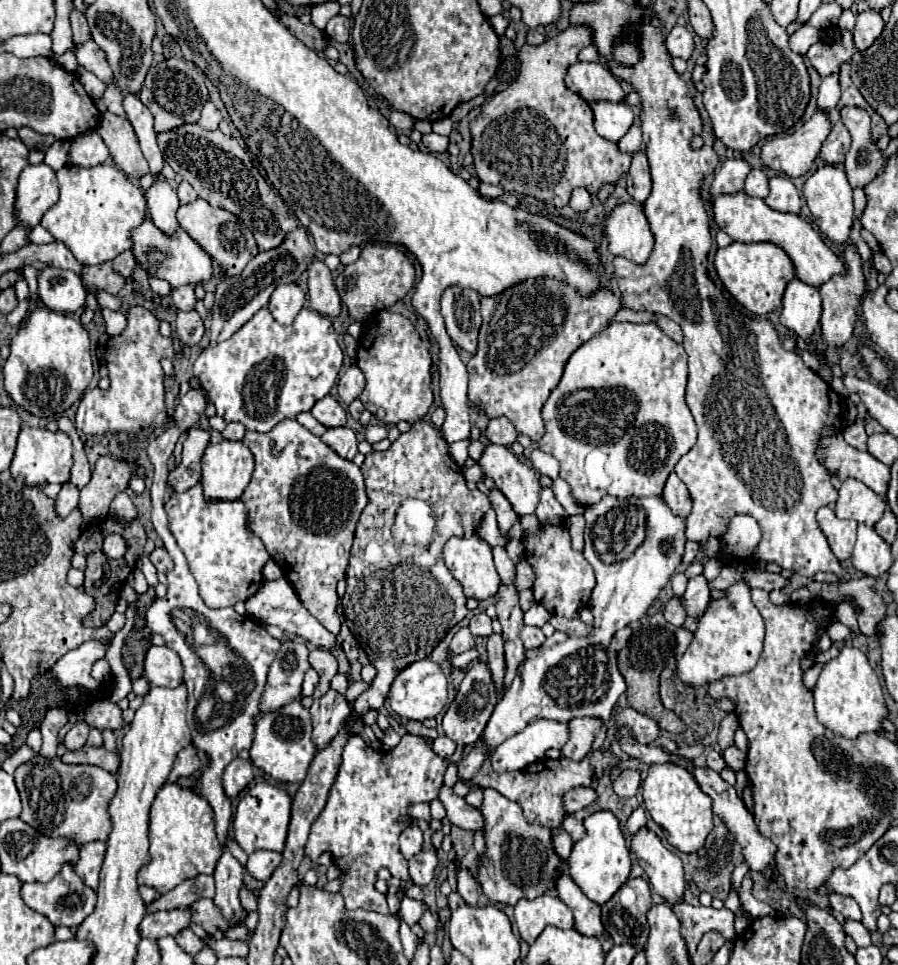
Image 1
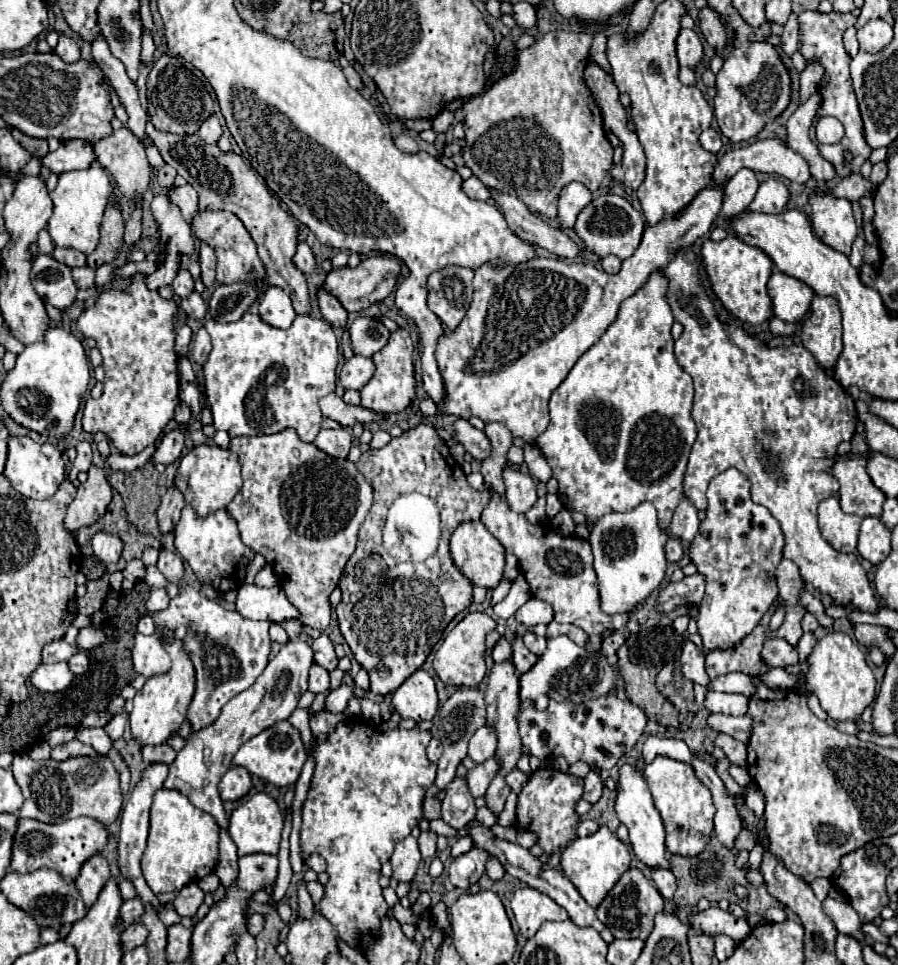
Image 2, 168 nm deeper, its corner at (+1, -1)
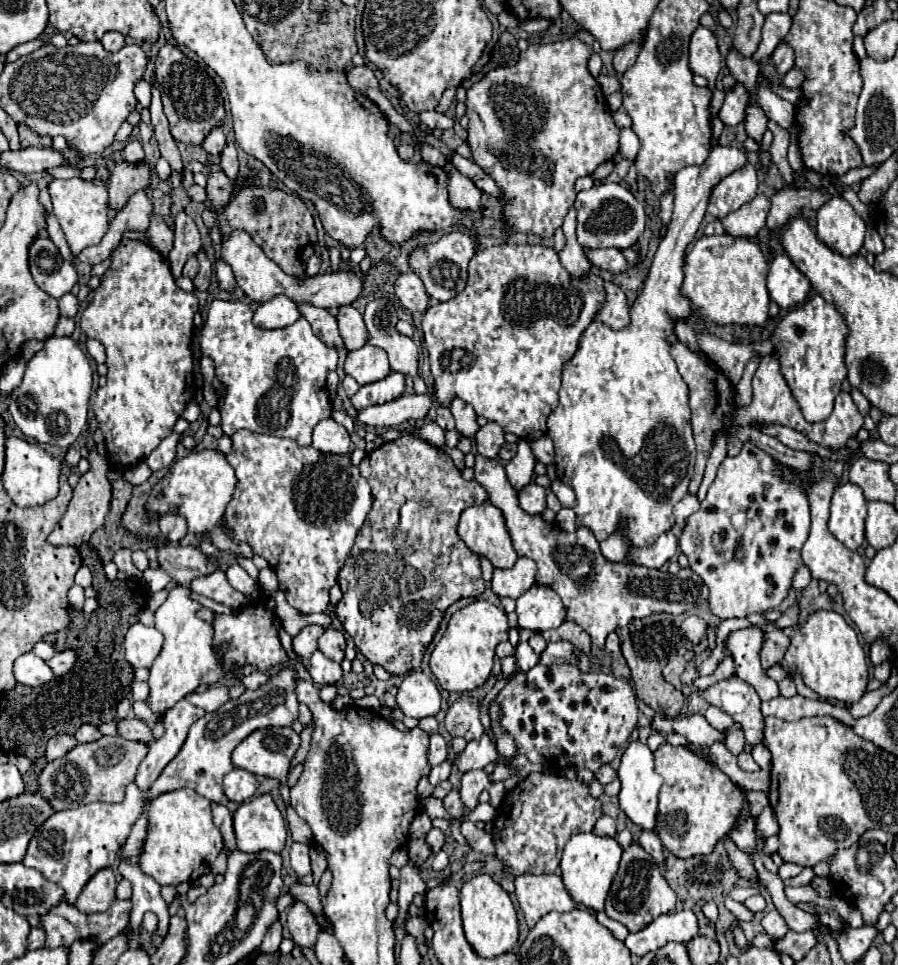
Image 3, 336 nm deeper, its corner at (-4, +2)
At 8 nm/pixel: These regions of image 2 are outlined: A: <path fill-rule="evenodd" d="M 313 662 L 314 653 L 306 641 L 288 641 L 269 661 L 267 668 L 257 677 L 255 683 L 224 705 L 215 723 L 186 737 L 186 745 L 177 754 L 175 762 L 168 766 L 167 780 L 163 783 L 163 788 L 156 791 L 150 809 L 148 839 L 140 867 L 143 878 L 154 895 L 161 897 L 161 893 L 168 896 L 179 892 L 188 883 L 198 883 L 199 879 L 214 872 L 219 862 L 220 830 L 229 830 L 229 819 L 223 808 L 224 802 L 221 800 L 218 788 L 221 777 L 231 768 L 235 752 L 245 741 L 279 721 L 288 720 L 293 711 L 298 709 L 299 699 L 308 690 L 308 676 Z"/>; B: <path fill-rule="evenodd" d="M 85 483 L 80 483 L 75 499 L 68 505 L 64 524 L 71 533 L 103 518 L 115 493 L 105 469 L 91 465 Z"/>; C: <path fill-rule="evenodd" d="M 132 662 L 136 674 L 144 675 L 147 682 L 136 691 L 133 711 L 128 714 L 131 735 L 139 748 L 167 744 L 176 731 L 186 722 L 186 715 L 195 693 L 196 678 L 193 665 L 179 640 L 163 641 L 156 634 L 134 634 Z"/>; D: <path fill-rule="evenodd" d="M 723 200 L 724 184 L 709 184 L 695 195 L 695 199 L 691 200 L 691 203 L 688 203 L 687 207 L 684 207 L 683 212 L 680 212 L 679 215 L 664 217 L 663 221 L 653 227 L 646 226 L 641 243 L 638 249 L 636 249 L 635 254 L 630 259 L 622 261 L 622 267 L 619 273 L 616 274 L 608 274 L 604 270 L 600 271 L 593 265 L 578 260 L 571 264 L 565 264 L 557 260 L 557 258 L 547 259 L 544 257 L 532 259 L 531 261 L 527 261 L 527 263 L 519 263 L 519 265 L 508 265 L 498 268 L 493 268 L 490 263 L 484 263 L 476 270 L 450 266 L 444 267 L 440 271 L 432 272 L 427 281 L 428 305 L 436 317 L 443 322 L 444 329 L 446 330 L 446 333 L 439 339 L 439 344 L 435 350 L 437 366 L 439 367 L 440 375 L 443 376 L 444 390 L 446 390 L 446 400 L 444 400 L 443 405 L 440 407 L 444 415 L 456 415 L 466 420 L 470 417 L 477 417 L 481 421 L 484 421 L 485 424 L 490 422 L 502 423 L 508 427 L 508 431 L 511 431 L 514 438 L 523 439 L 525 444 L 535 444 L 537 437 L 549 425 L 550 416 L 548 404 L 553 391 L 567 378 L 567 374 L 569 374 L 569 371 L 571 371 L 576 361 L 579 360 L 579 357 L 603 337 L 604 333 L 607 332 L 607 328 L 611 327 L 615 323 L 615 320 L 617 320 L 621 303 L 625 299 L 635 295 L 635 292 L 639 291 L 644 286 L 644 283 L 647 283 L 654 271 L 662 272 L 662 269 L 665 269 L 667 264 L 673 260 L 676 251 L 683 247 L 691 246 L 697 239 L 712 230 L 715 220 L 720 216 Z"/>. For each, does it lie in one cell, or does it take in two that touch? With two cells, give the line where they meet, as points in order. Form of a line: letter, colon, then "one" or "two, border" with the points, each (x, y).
A: two, border (163, 788), (176, 789), (182, 792), (198, 808), (208, 812), (220, 829)
B: one
C: two, border (163, 641), (161, 644), (170, 658), (170, 669), (163, 674), (150, 676), (147, 679)
D: two, border (474, 270), (471, 281), (473, 291), (470, 306), (454, 330), (446, 332)

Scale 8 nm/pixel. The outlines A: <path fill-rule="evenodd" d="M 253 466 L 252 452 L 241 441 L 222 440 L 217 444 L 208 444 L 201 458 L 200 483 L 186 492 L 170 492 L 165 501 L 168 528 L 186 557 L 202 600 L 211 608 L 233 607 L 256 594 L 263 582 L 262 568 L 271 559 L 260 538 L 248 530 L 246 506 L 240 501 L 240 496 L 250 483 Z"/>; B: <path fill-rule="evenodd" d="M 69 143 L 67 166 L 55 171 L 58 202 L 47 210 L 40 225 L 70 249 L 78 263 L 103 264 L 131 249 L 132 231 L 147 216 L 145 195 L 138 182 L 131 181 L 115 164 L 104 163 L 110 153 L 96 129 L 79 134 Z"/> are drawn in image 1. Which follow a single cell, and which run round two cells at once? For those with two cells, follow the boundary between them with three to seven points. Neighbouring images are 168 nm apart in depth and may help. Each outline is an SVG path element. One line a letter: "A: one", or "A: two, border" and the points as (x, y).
A: two, border (200, 483), (203, 497), (207, 501), (232, 501), (239, 499)
B: two, border (103, 163), (91, 167), (67, 165)

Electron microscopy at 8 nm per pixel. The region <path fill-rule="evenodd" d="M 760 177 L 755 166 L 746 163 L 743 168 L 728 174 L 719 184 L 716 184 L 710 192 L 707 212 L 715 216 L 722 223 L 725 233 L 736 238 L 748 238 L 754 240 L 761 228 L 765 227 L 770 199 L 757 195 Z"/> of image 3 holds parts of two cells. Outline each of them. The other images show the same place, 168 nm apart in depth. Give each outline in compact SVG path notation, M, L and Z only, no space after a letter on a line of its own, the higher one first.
M746 163L743 168L728 174L710 192L707 212L717 219L735 212L757 195L760 177L755 166Z
M756 195L750 202L740 206L735 212L730 212L719 221L726 234L754 240L758 231L765 227L769 209L770 199Z

